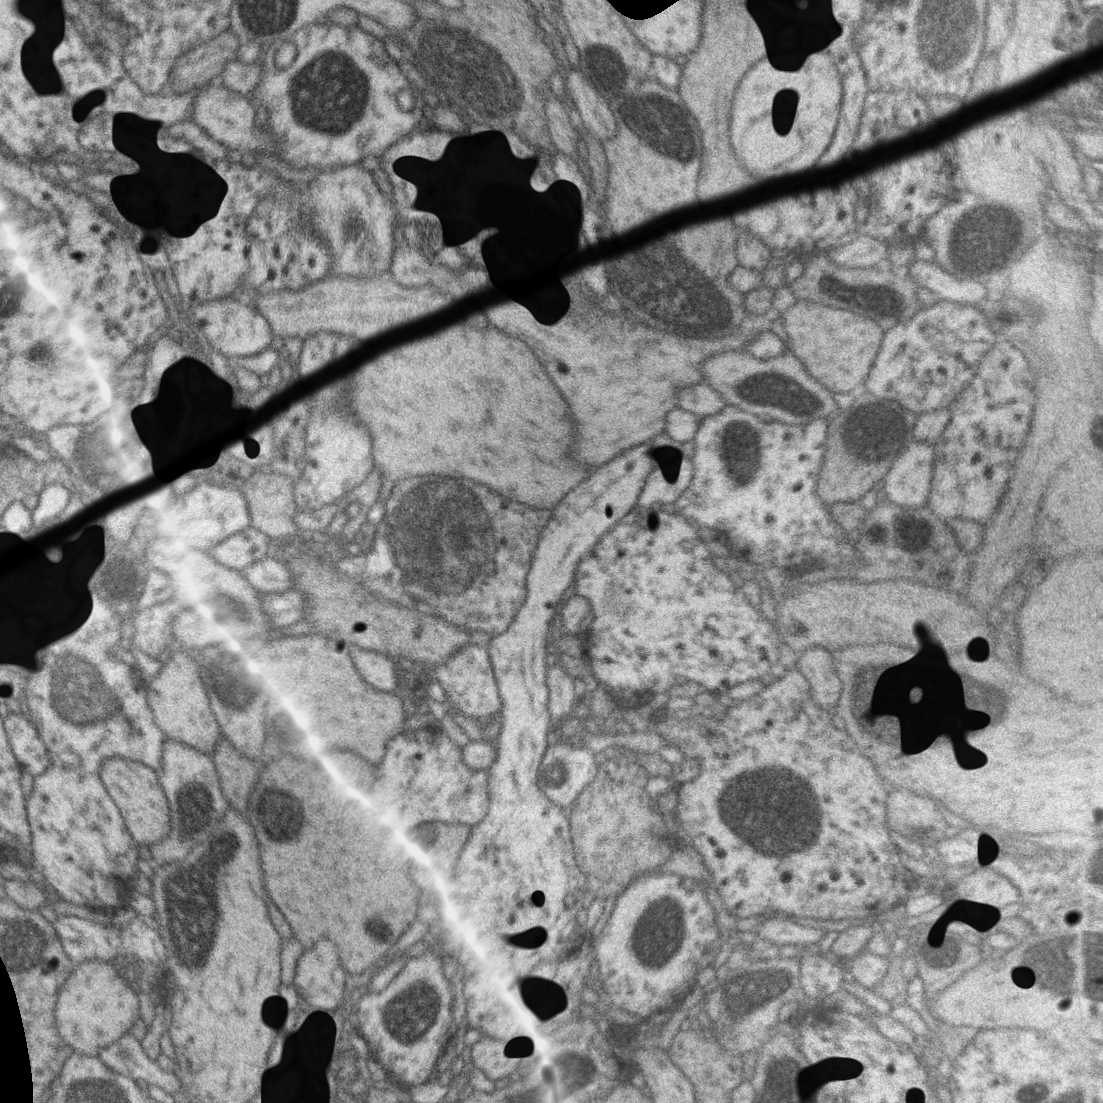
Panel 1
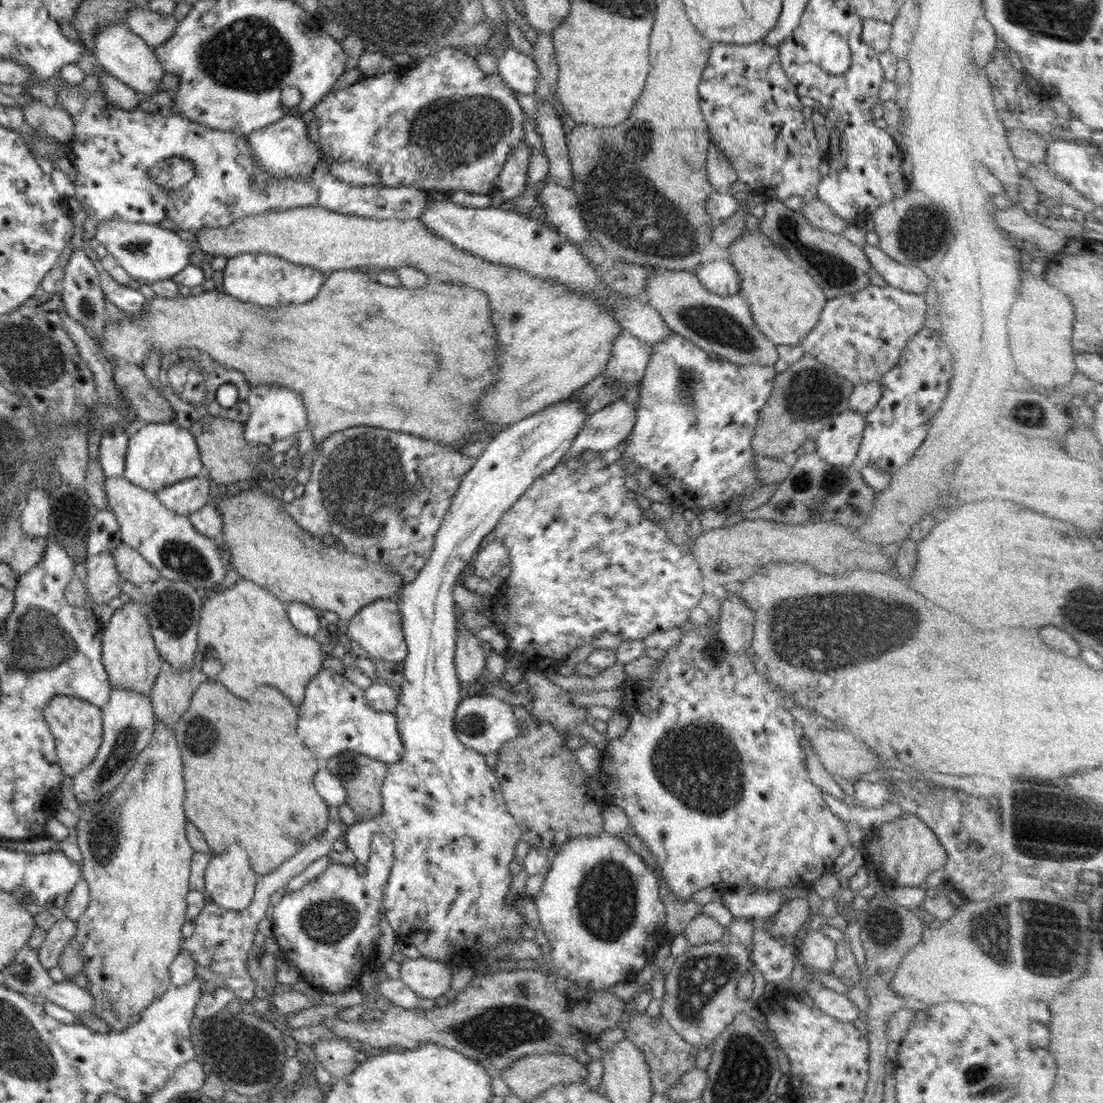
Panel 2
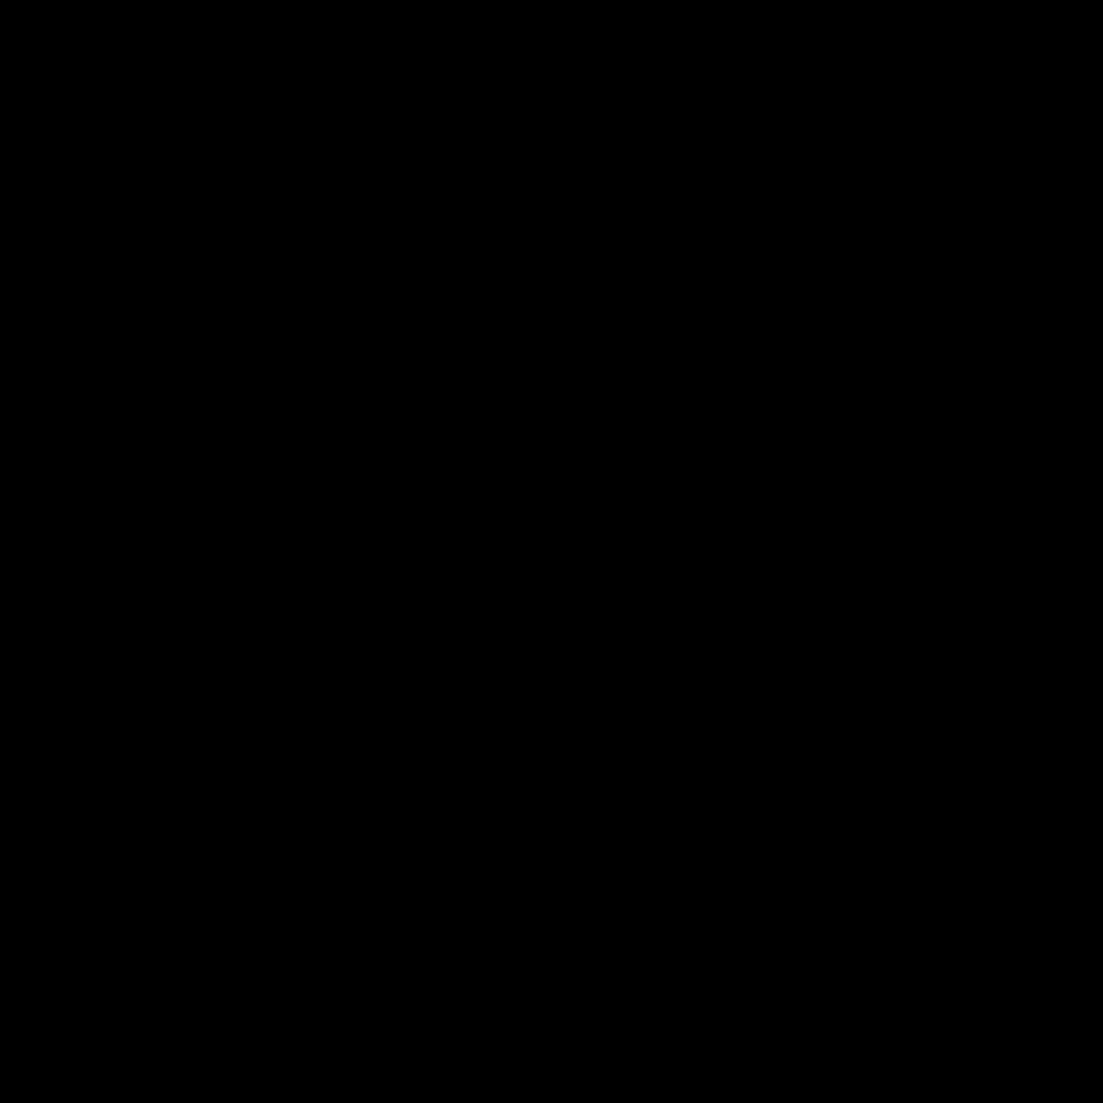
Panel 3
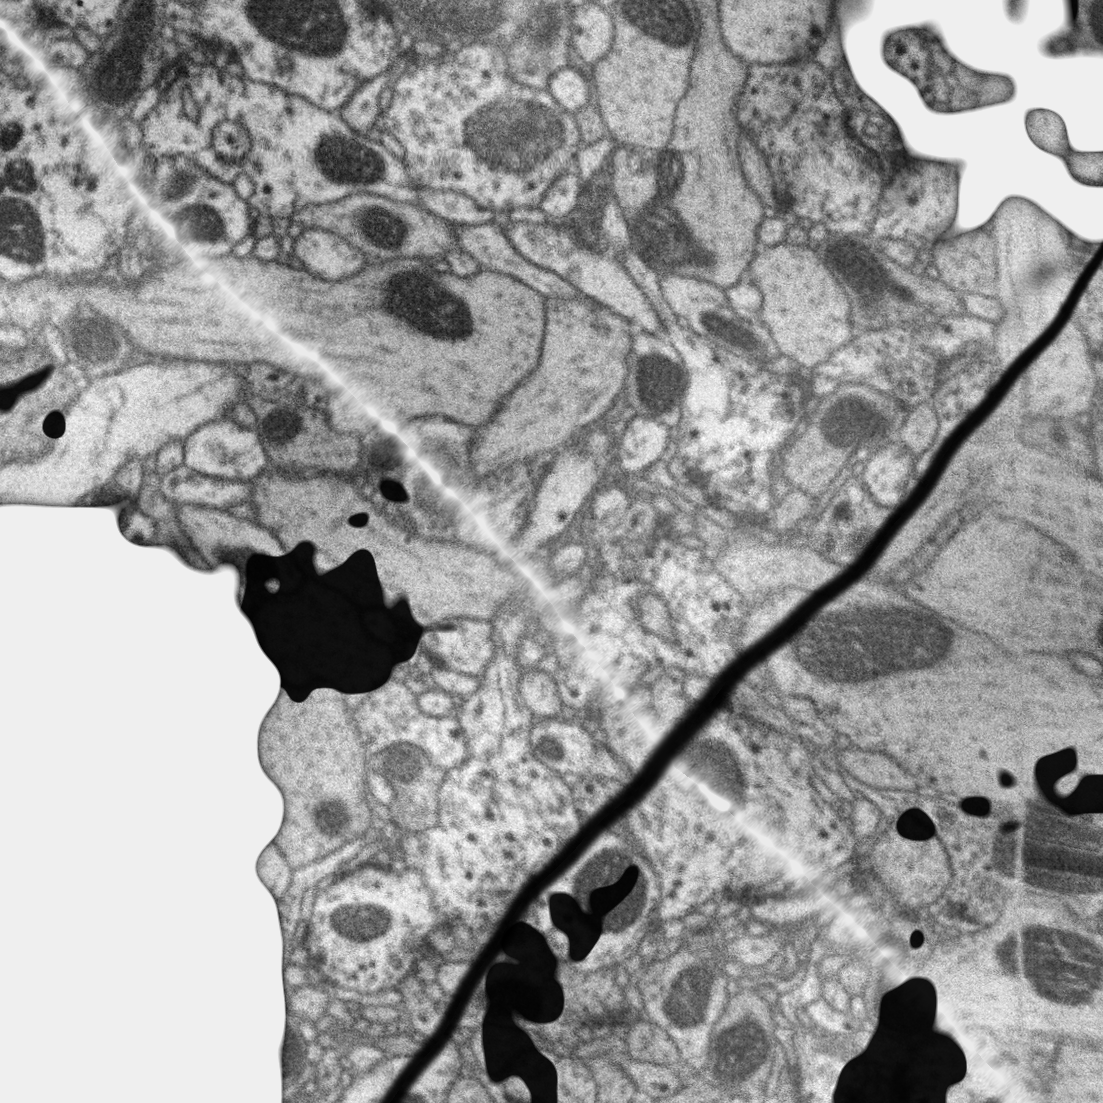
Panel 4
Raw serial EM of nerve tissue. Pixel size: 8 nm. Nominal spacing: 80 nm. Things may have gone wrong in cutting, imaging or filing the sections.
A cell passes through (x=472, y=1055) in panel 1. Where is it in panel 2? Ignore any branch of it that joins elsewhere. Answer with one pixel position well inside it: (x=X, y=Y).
(x=428, y=980)

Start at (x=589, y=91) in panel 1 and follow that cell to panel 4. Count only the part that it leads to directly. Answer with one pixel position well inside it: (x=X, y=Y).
(x=592, y=29)

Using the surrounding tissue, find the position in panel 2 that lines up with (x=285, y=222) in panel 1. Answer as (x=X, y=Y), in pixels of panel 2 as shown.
(x=203, y=168)

